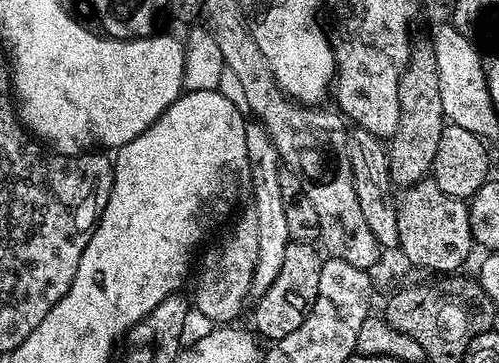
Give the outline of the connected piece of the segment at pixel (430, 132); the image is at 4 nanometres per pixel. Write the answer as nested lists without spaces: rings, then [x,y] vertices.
[[[417,41],[410,49],[409,63],[399,82],[400,118],[396,131],[389,139],[389,179],[394,186],[411,186],[432,171],[439,138],[445,125],[442,101],[439,97],[438,68],[430,41]]]

